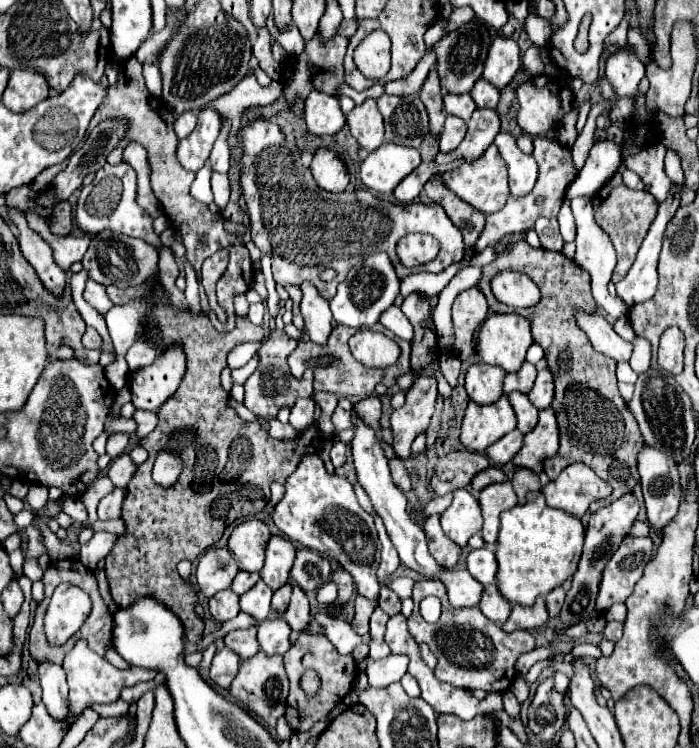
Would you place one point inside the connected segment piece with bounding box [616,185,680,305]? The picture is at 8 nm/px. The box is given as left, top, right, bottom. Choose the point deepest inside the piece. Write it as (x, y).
(639, 285)

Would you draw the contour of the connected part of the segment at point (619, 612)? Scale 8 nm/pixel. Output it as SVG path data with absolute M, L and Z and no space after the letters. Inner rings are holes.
M615 603L612 607L604 614L606 620L616 620L624 622L627 616L627 608L625 603Z

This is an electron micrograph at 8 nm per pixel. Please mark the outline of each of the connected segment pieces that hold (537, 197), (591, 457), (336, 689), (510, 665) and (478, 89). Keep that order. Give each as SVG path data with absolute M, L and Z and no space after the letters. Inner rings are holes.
M545 136L534 137L534 159L540 167L540 175L538 175L538 181L534 185L534 189L524 197L524 199L514 199L514 197L508 197L506 205L496 211L496 213L490 213L486 215L486 227L480 235L480 239L476 241L474 247L468 247L466 249L466 257L464 261L472 261L476 257L476 253L482 253L488 245L498 245L506 235L512 235L512 233L526 233L534 227L534 221L538 217L556 217L558 211L560 211L560 205L564 201L564 193L566 193L566 187L574 181L576 177L576 167L572 163L572 155L570 155L570 149L556 143L556 141L548 141Z
M526 241L512 243L512 251L508 255L502 255L502 249L498 249L498 253L500 257L482 269L484 275L478 283L494 313L508 311L508 307L500 303L490 289L490 281L500 271L510 269L528 275L538 285L542 295L538 305L522 309L518 313L532 321L534 341L540 343L546 351L548 369L552 371L556 385L552 409L560 427L560 449L556 457L544 461L544 471L550 479L554 479L566 465L574 461L588 465L600 479L612 485L610 497L594 501L594 511L606 507L624 493L630 493L640 483L636 461L640 449L644 447L644 439L640 437L638 425L618 391L614 373L616 361L604 357L602 353L596 353L596 349L592 349L592 343L588 341L588 335L576 325L576 313L598 313L598 305L590 295L590 277L562 253L542 247L534 249Z
M302 633L296 639L296 643L288 649L288 653L284 653L284 665L286 665L286 673L290 677L290 695L288 695L286 717L288 717L288 725L292 731L308 731L318 719L326 717L342 701L344 693L352 687L352 683L358 675L358 667L356 667L356 661L352 659L352 655L338 655L336 647L324 635L310 635L310 633ZM308 669L312 669L320 675L320 689L316 695L306 695L300 685L300 681Z
M418 581L414 585L414 611L408 617L408 631L416 639L416 643L426 643L430 651L436 655L438 665L434 669L434 675L438 681L462 687L462 689L474 689L474 673L478 673L478 687L488 691L504 691L512 685L516 679L514 663L518 655L534 649L534 637L528 631L514 631L506 633L502 631L494 621L488 621L480 609L454 609L448 603L446 587L440 581ZM426 595L436 595L442 601L442 615L436 623L426 623L420 615L420 601Z
M484 79L476 81L470 95L478 107L490 107L490 109L496 109L500 99L500 91L490 81L484 81Z

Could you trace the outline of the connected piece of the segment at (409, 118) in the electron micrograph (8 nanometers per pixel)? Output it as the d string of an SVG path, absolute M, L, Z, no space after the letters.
M384 93L378 99L378 111L384 117L386 141L390 143L420 147L422 139L428 135L428 115L418 95L390 97Z

